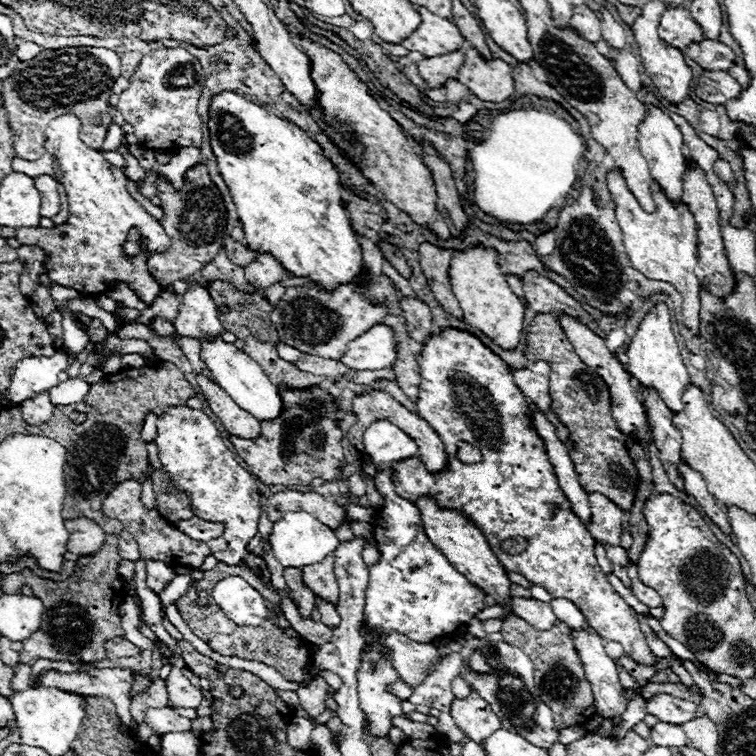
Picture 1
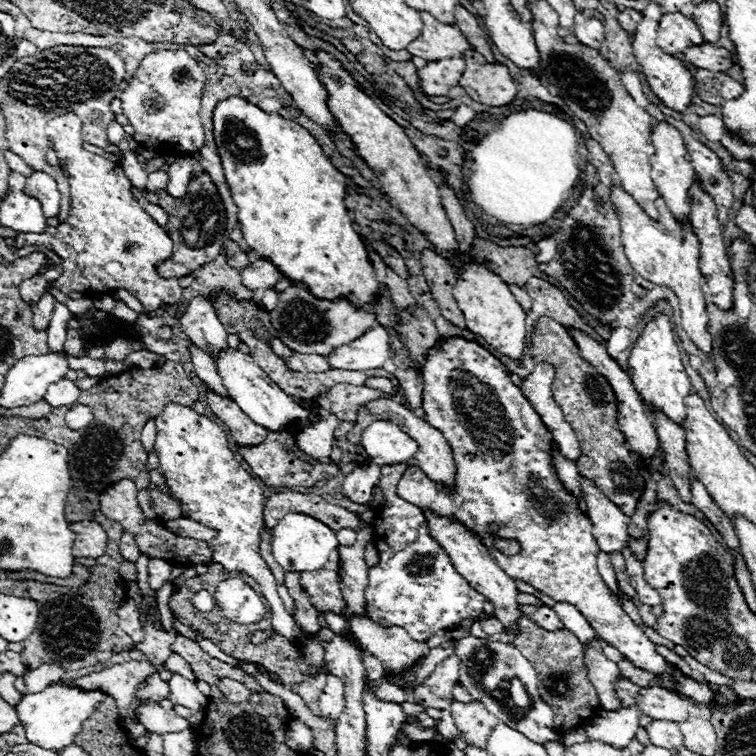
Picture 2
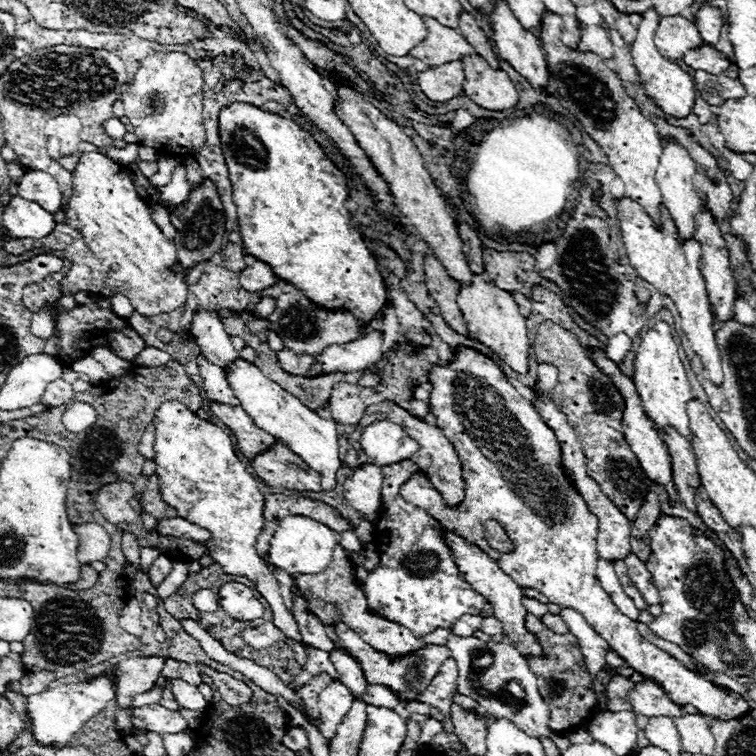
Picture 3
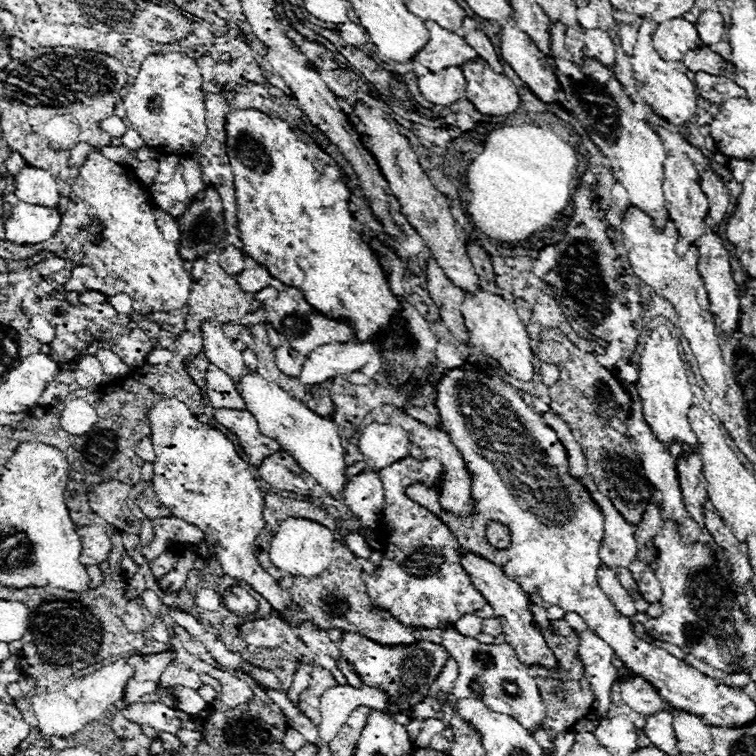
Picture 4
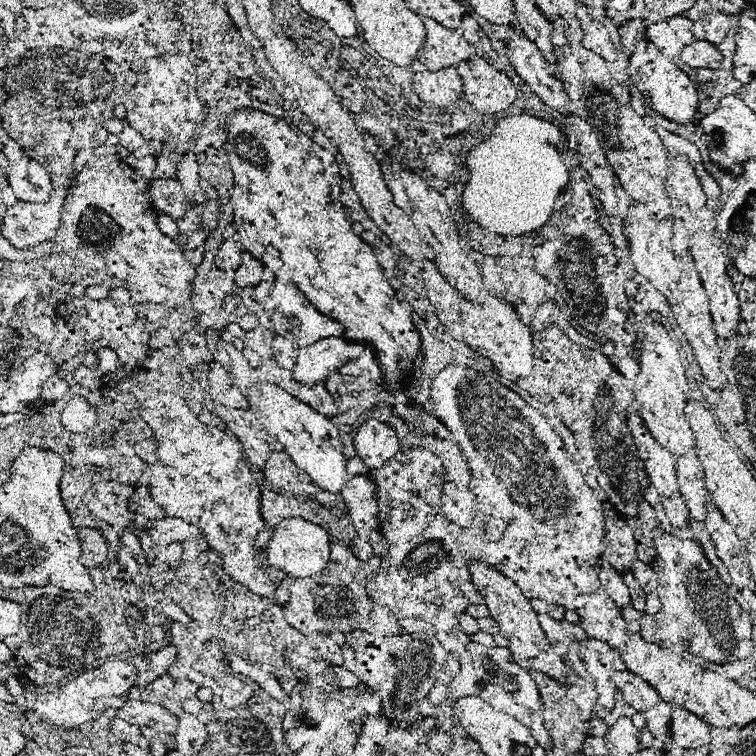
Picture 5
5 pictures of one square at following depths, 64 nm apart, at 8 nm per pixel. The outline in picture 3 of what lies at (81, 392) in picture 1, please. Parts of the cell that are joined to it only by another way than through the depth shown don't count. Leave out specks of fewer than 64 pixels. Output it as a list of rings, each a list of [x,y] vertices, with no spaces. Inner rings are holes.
[[[54,380],[54,382],[50,382],[48,384],[48,388],[46,388],[46,392],[44,392],[44,396],[42,396],[42,404],[46,404],[46,406],[62,406],[62,404],[68,404],[68,402],[72,402],[74,400],[74,388],[72,388],[72,384],[68,384],[66,380]]]

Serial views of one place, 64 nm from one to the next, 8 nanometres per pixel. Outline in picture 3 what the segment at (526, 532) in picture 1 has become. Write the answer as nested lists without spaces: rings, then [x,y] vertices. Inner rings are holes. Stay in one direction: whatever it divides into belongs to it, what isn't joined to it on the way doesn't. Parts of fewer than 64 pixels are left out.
[[[460,346],[454,356],[450,364],[434,364],[428,372],[428,382],[432,384],[430,414],[458,454],[466,496],[458,506],[446,506],[442,494],[420,472],[400,486],[400,496],[430,512],[444,528],[456,530],[462,538],[478,544],[516,584],[542,592],[558,606],[578,608],[586,616],[586,622],[630,668],[638,668],[646,678],[660,682],[678,704],[692,704],[712,718],[742,716],[750,708],[746,700],[730,696],[642,638],[636,630],[636,620],[624,616],[600,586],[596,578],[596,562],[600,558],[596,550],[598,520],[576,488],[564,478],[558,440],[532,402],[482,352]],[[486,520],[496,520],[506,530],[506,536],[516,546],[514,552],[502,554],[486,542]]]

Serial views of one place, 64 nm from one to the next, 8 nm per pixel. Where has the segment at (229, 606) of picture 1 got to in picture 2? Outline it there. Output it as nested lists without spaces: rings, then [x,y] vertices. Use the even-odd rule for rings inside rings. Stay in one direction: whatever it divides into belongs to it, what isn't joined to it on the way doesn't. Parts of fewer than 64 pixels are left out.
[[[230,578],[218,584],[216,604],[222,608],[224,616],[236,624],[256,624],[268,614],[262,596],[254,592],[242,578]]]

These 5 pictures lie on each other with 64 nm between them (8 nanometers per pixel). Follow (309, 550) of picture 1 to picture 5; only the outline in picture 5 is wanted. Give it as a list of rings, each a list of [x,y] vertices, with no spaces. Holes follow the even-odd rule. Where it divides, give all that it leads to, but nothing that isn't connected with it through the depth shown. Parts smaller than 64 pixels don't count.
[[[300,518],[282,520],[282,524],[278,524],[278,528],[274,530],[270,538],[268,562],[288,576],[296,576],[296,578],[318,576],[328,568],[330,544],[332,544],[330,534],[322,526],[312,524],[308,520],[300,520]]]

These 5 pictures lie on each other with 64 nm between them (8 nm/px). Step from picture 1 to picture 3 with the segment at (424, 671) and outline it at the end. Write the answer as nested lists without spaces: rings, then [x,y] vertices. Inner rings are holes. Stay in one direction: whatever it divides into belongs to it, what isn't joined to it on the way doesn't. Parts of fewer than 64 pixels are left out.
[[[338,544],[338,548],[334,548],[332,562],[328,564],[328,568],[324,572],[314,574],[314,576],[296,576],[296,586],[298,586],[296,594],[306,596],[310,612],[314,612],[324,624],[334,624],[336,620],[344,622],[364,642],[368,642],[376,652],[382,652],[390,658],[400,658],[400,656],[412,654],[412,652],[426,646],[420,638],[410,634],[408,628],[404,628],[400,624],[392,624],[380,616],[374,616],[368,610],[368,602],[364,598],[364,592],[360,590],[360,586],[354,580],[354,570],[348,560],[348,554],[340,544]]]

